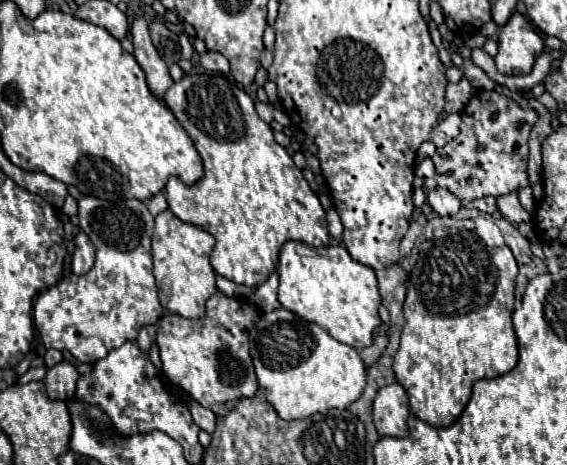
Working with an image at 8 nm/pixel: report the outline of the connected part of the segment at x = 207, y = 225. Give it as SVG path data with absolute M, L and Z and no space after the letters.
M216 73L184 75L164 93L164 103L182 123L204 161L204 177L192 187L184 185L176 177L166 183L166 201L170 211L180 221L196 225L216 239L210 263L218 275L238 285L260 287L276 269L278 251L286 241L306 239L310 247L328 245L330 233L326 227L326 213L316 193L310 189L308 181L302 177L302 171L294 165L286 149L274 141L270 125L256 115L254 101L240 87Z

